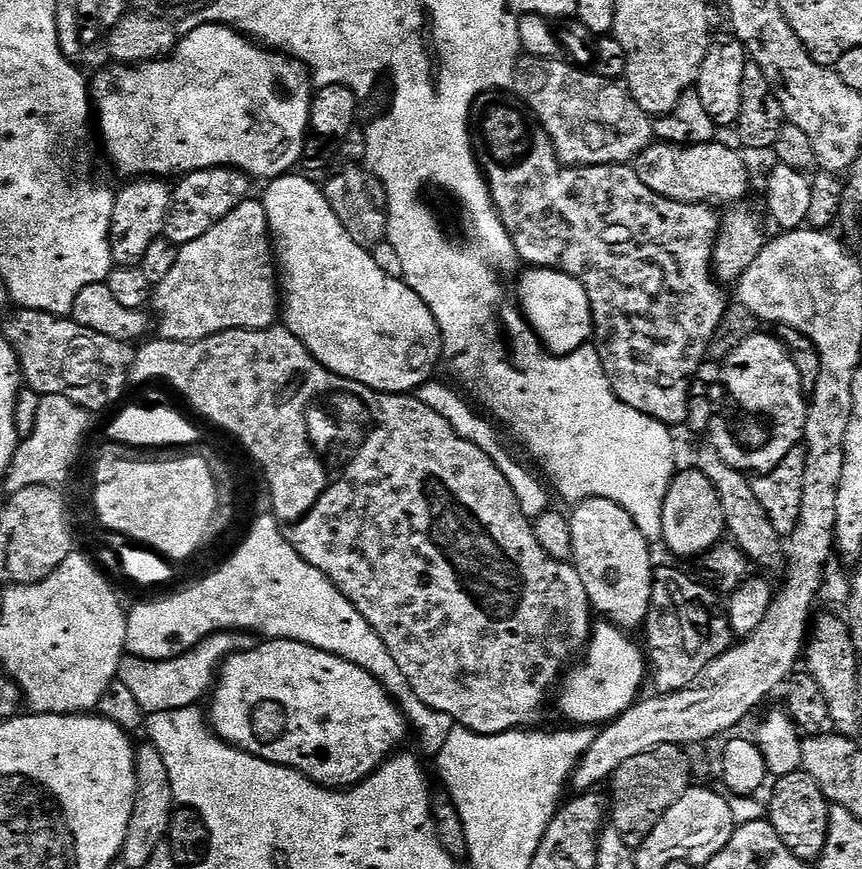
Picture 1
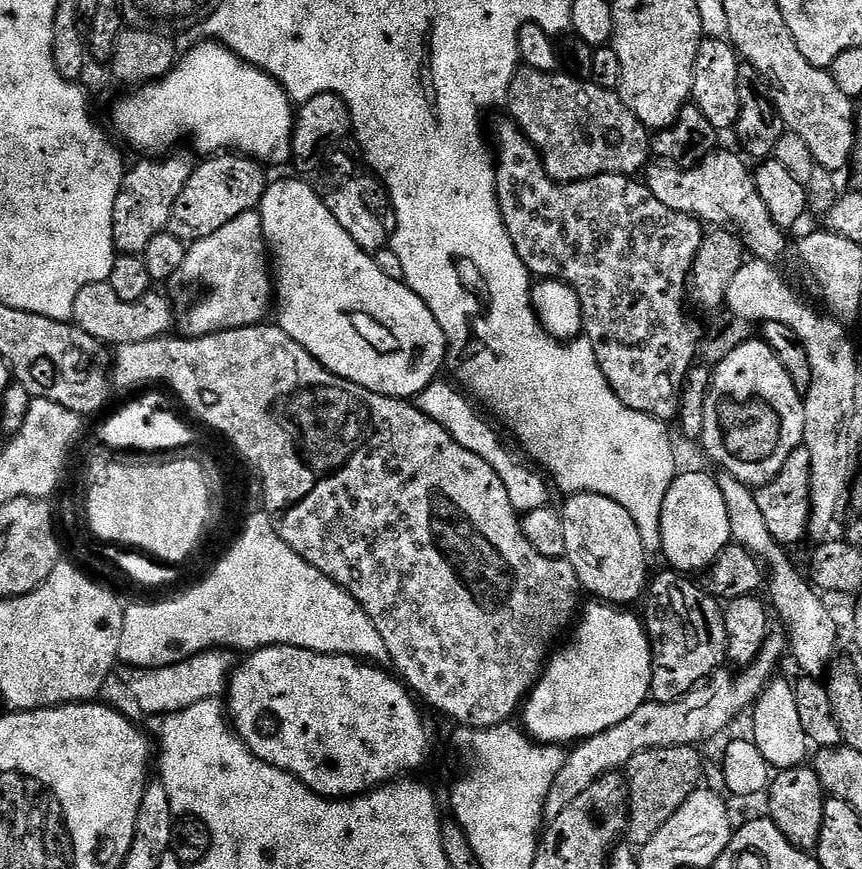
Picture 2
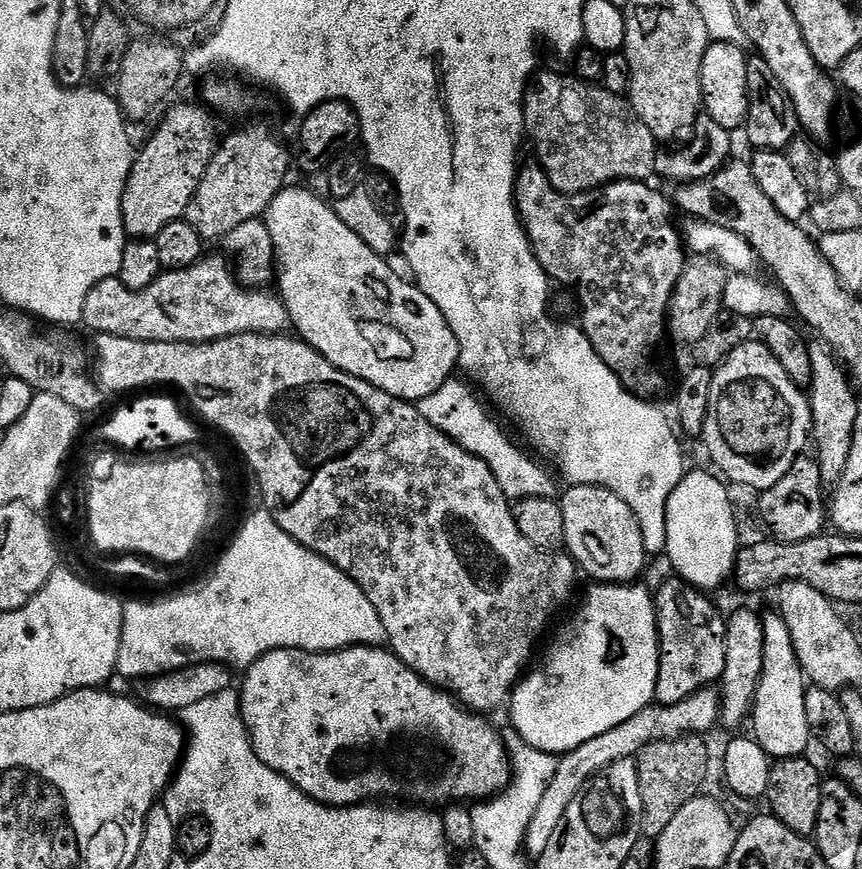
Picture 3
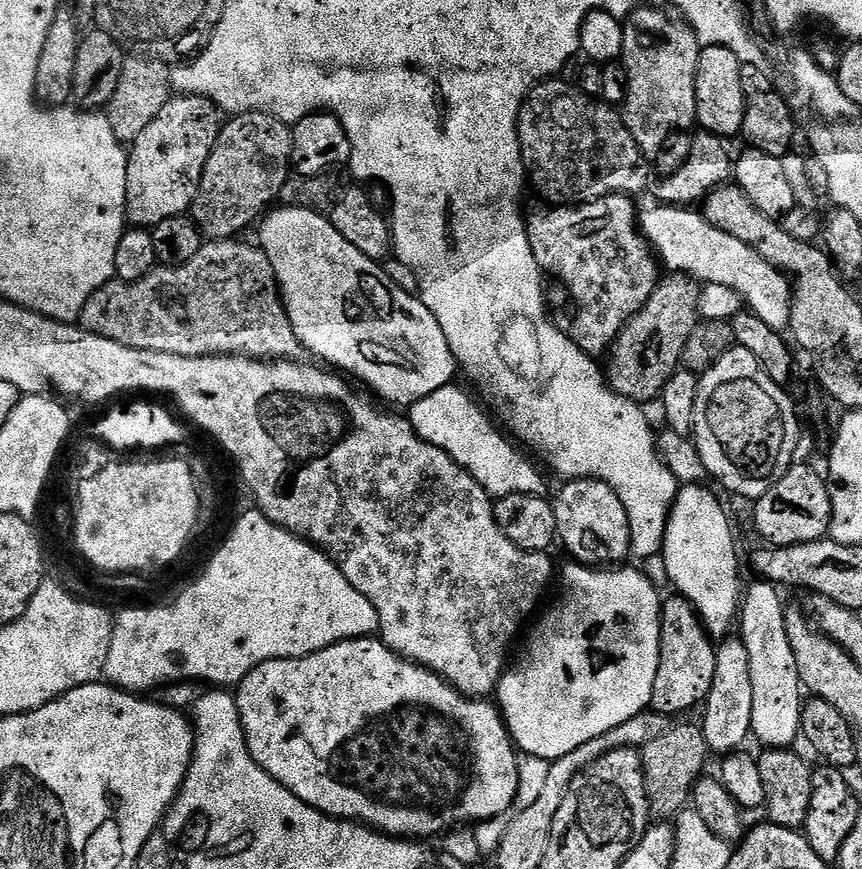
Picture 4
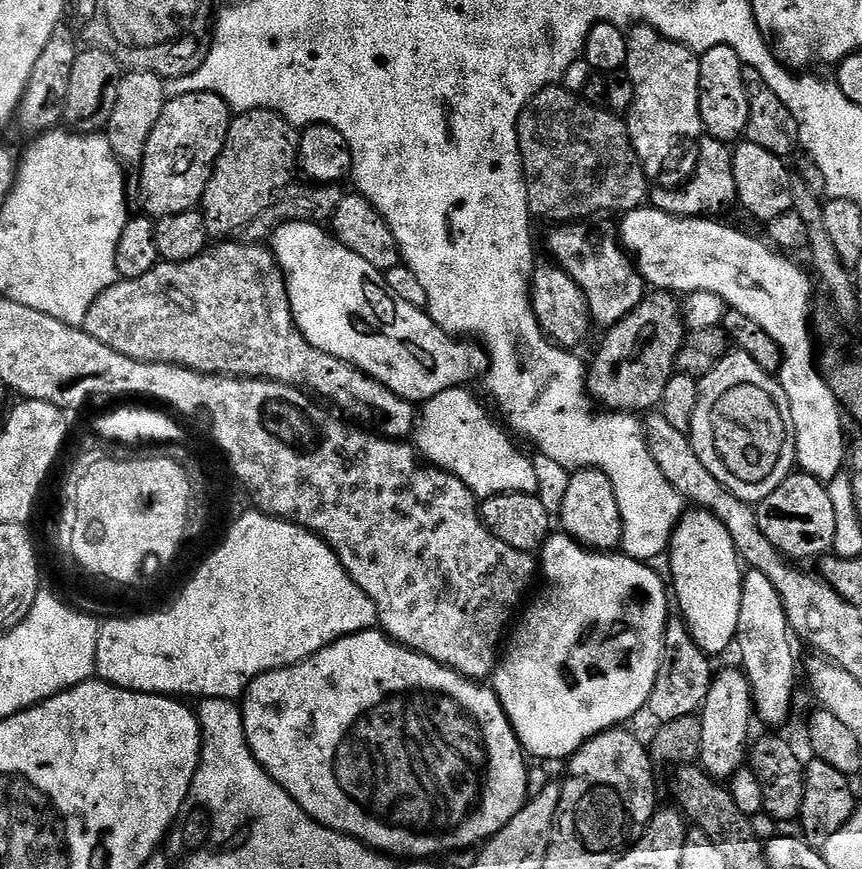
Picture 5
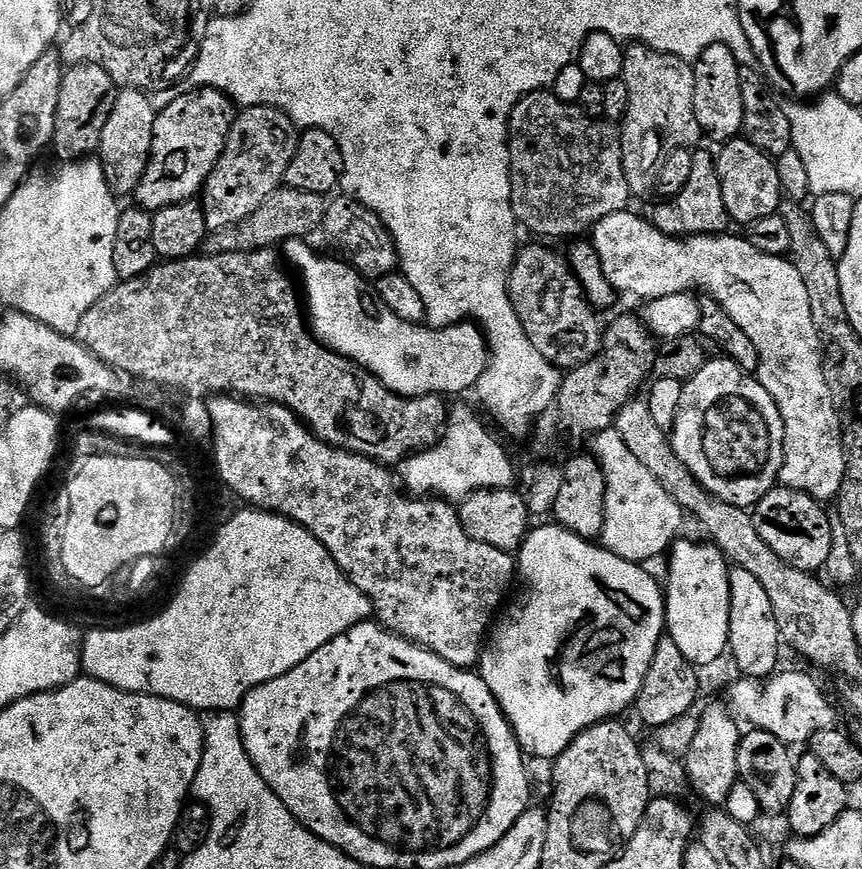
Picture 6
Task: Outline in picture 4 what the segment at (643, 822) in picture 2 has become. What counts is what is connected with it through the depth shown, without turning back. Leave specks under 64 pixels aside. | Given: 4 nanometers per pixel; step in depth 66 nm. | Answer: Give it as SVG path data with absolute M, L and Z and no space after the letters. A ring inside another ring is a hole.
M694 722L694 724L680 724L677 728L669 727L658 738L654 738L654 742L650 742L642 749L642 755L644 758L644 781L648 791L648 811L657 821L671 821L677 814L685 811L686 805L692 799L693 788L697 780L703 777L706 772L704 763L710 757L710 751L701 725Z

